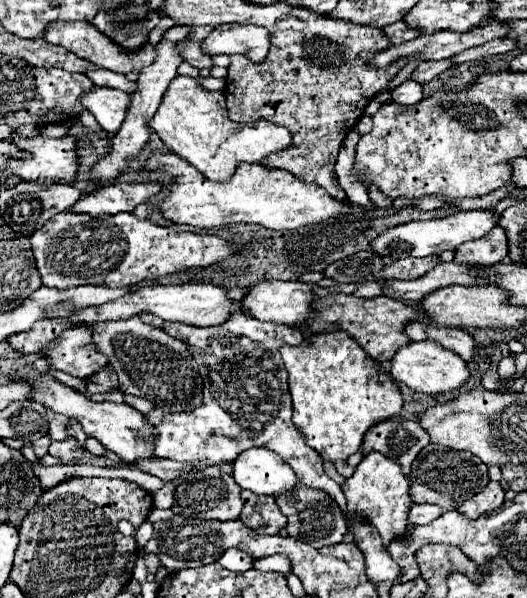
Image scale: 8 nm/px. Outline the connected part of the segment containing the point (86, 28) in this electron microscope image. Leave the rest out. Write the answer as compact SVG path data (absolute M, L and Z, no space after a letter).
M73 21L73 23L53 23L49 25L49 29L45 31L45 41L53 43L53 45L61 45L65 49L69 49L71 53L75 53L77 57L81 59L87 59L99 67L105 67L109 71L115 71L115 73L131 73L131 71L139 71L147 65L153 63L155 59L155 47L153 45L145 45L143 49L135 51L135 53L123 53L109 37L105 37L101 31L97 31L91 23L85 23L85 21Z

